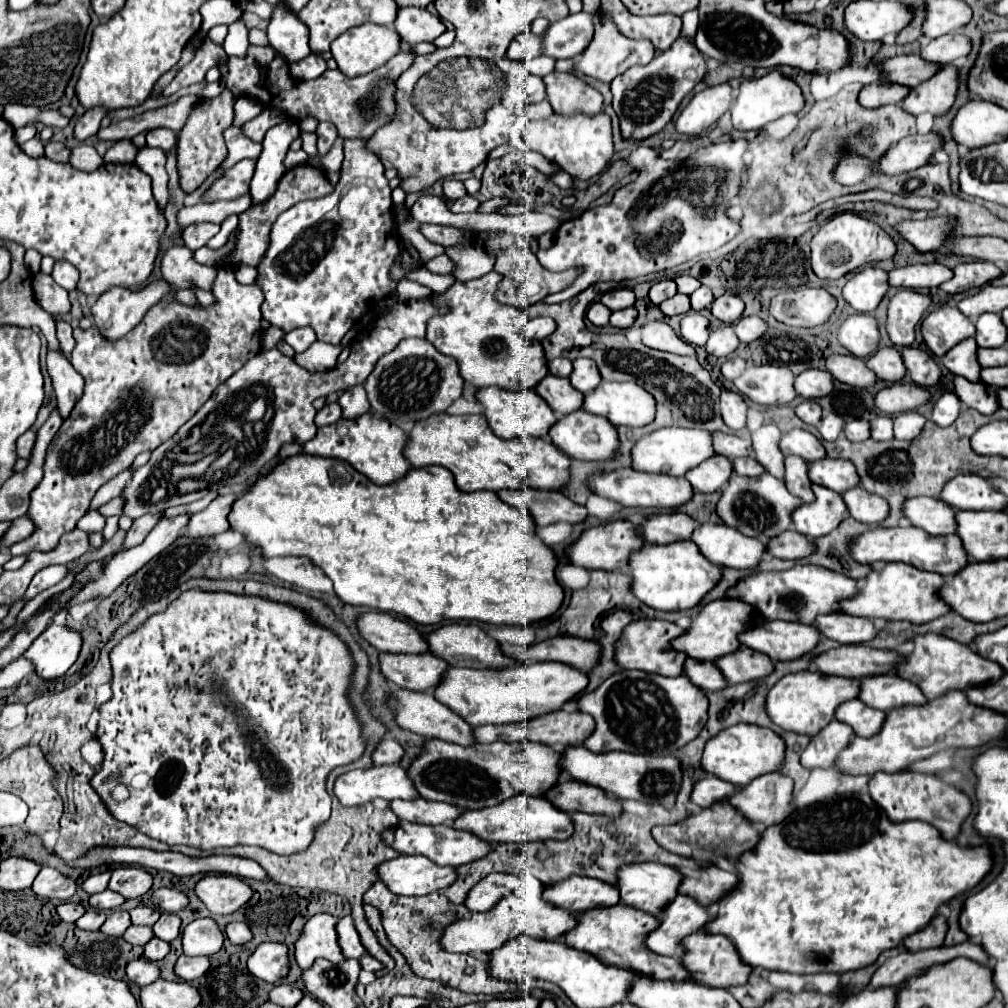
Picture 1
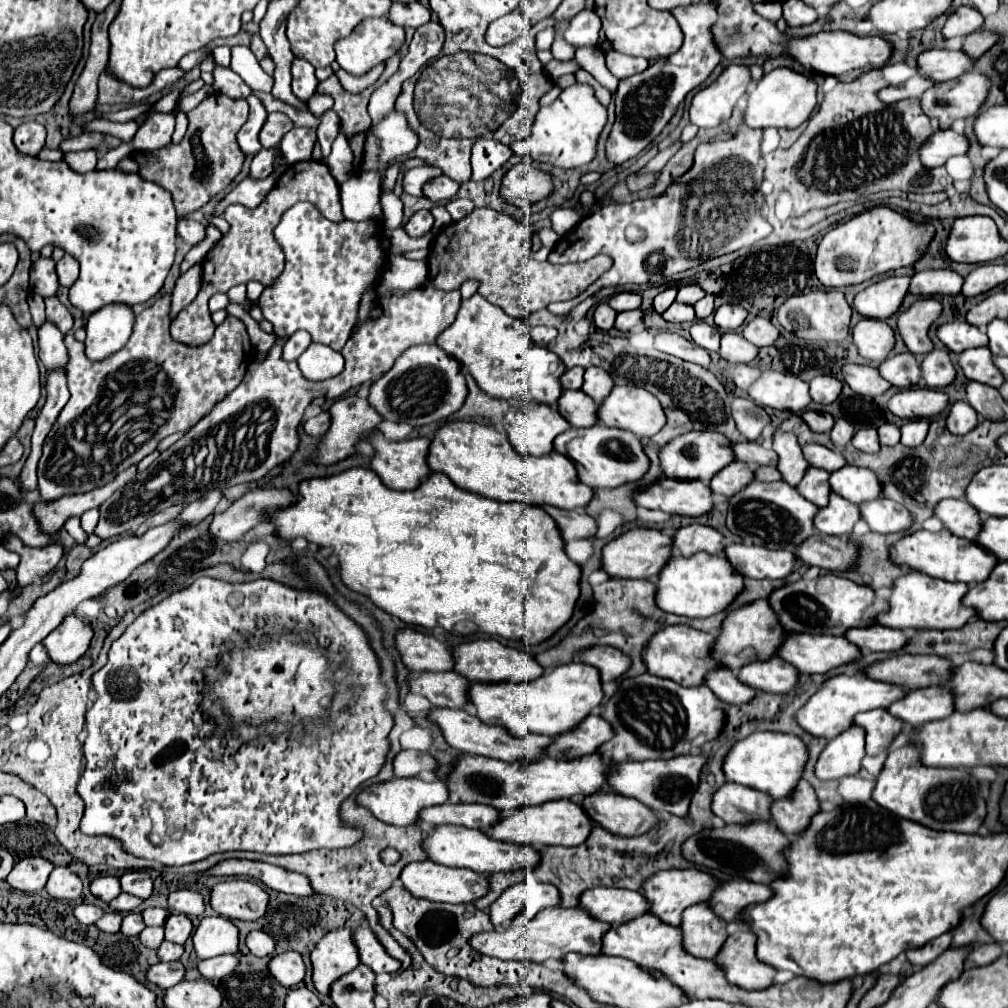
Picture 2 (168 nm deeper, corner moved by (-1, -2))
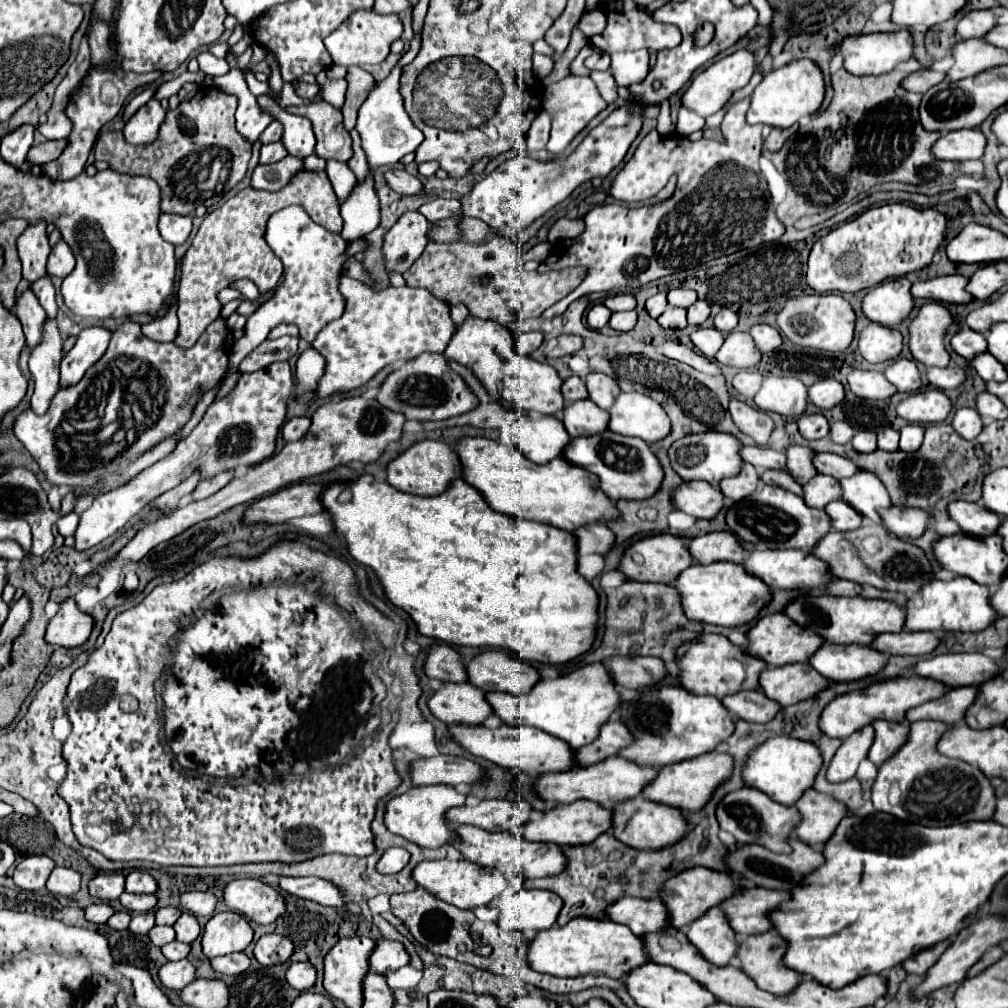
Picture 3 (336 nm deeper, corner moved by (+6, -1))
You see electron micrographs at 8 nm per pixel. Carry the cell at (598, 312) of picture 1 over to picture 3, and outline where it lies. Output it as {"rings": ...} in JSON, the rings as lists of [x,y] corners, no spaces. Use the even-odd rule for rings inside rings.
{"rings":[[[597,303],[589,309],[587,313],[587,323],[591,329],[601,329],[609,323],[609,317],[611,317],[611,311],[603,305],[603,303]]]}

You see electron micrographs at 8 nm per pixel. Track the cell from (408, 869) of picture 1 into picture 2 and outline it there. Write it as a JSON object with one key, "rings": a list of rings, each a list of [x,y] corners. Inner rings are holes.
{"rings":[[[420,860],[420,862],[408,864],[400,874],[400,882],[416,898],[430,898],[432,902],[450,902],[450,904],[474,902],[476,898],[484,896],[488,890],[488,882],[486,882],[484,874],[472,872],[468,868],[448,868],[448,866],[430,862],[430,860]]]}

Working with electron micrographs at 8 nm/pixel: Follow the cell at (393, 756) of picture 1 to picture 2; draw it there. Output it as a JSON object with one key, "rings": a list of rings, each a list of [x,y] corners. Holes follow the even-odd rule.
{"rings":[[[400,750],[394,756],[394,776],[398,778],[408,778],[408,776],[416,776],[422,770],[434,770],[436,768],[436,760],[426,754],[426,752],[418,752],[418,750]]]}

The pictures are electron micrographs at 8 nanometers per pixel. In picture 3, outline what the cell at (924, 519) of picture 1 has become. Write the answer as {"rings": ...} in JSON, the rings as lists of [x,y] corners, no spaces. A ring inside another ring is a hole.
{"rings":[[[953,501],[949,505],[949,515],[959,527],[975,537],[987,537],[993,535],[995,529],[999,529],[1001,517],[997,513],[991,513],[989,509],[983,509],[981,503],[967,503],[967,501]]]}

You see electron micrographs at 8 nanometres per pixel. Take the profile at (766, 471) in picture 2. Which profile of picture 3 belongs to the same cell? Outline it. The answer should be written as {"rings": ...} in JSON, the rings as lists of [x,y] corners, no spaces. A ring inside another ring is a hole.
{"rings":[[[767,469],[761,473],[761,481],[767,485],[777,485],[777,487],[787,489],[797,495],[803,495],[803,487],[785,469]]]}

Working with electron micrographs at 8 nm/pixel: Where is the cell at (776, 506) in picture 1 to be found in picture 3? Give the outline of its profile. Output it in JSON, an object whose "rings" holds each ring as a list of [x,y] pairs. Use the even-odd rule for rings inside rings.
{"rings":[[[763,485],[753,495],[735,503],[727,511],[727,525],[741,541],[753,543],[757,549],[801,549],[811,551],[821,537],[831,531],[831,519],[821,509],[807,507],[805,501],[785,489]]]}

